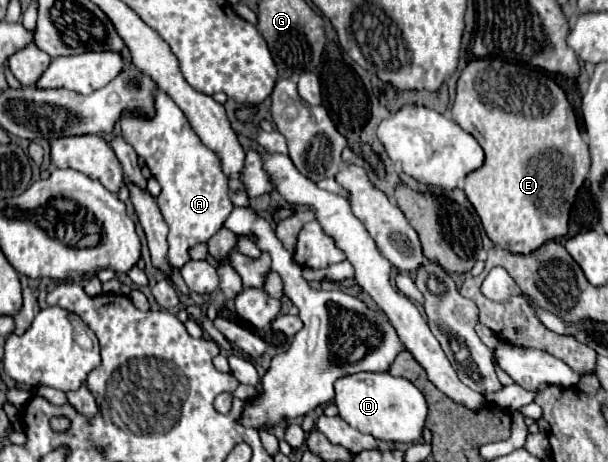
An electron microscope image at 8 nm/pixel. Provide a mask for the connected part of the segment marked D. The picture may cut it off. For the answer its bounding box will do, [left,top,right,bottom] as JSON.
[334,373,428,443]

